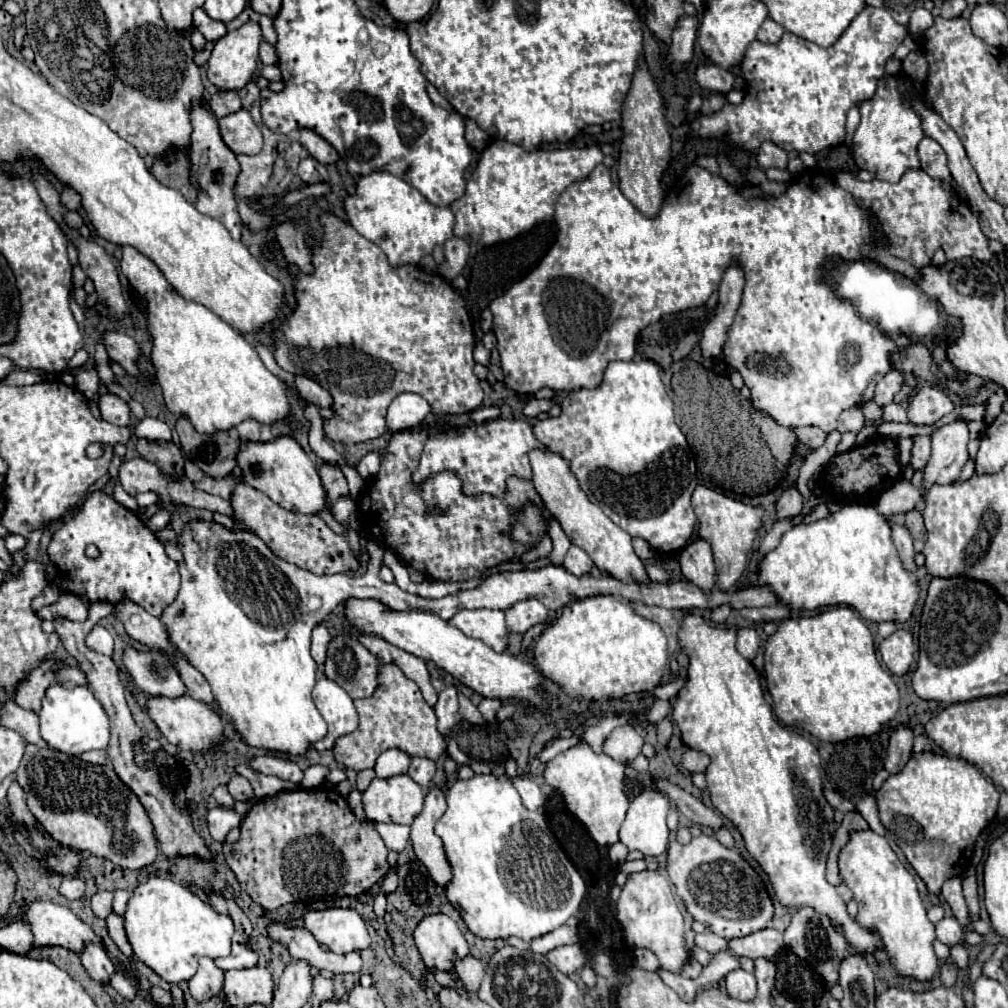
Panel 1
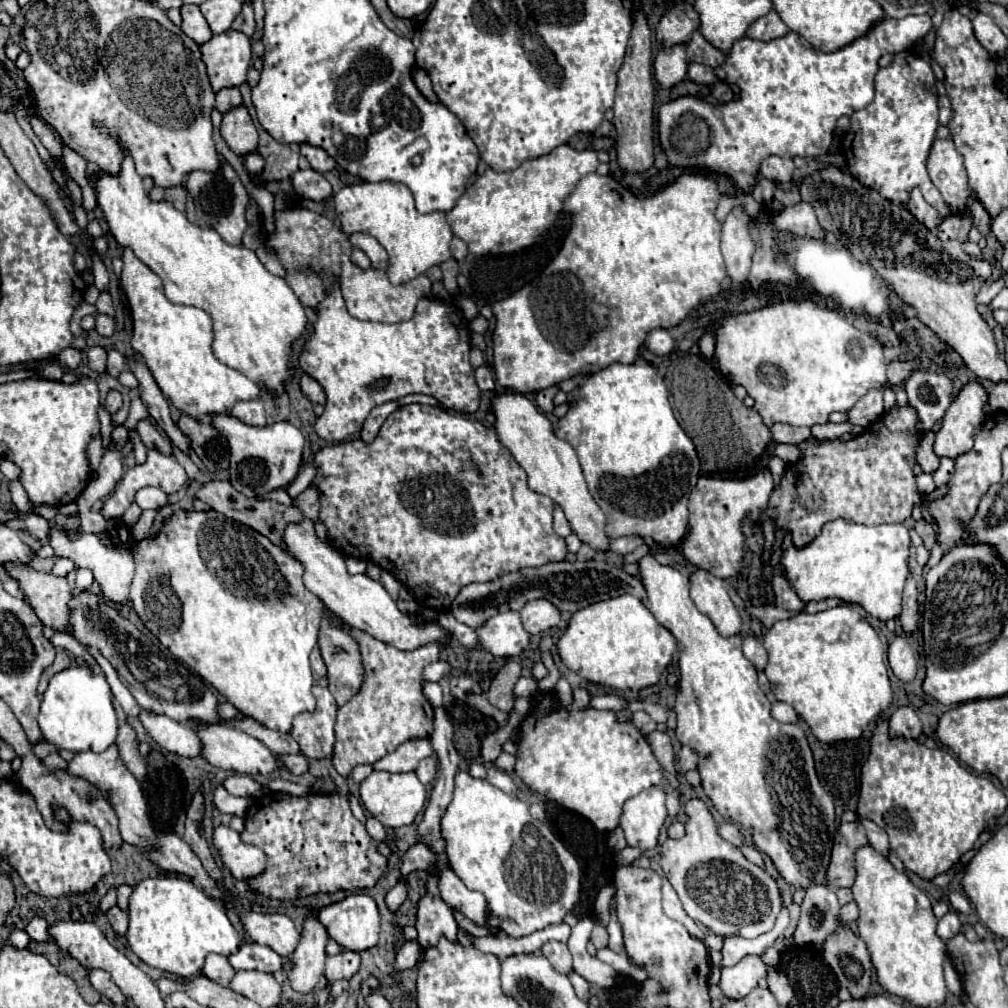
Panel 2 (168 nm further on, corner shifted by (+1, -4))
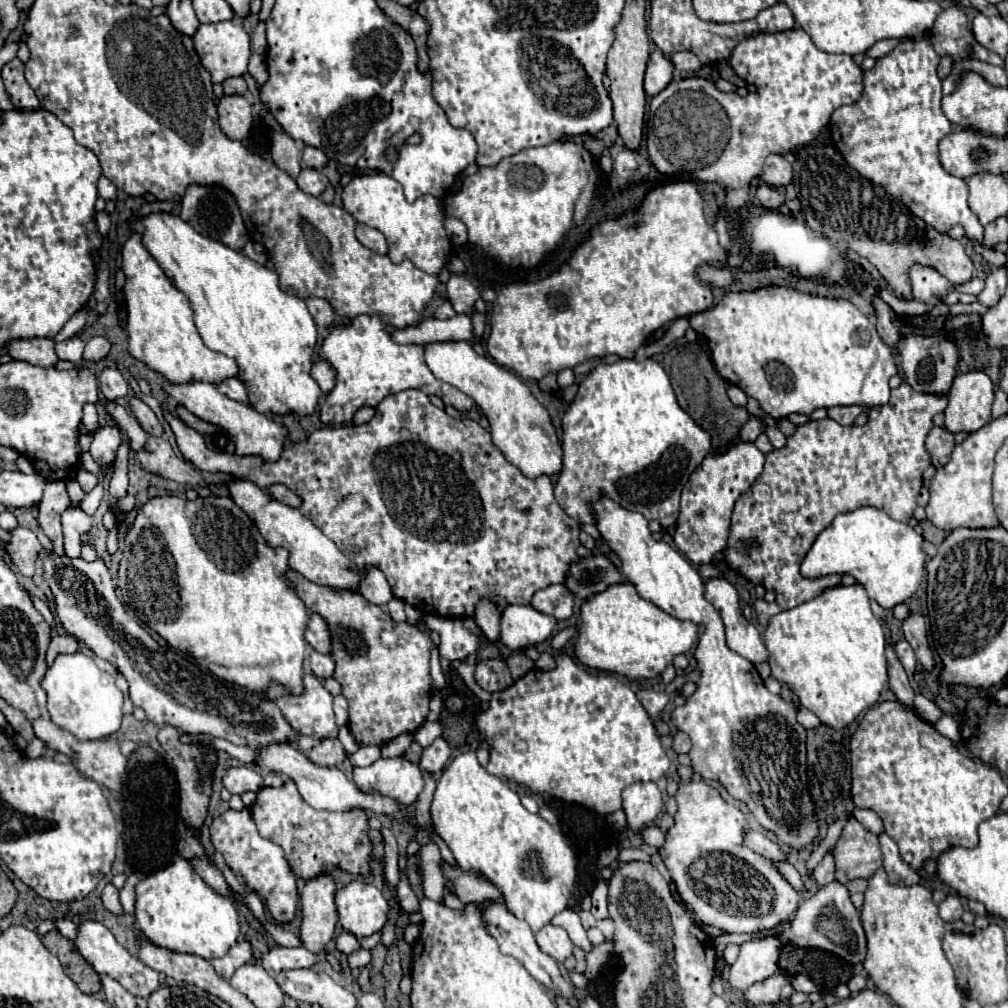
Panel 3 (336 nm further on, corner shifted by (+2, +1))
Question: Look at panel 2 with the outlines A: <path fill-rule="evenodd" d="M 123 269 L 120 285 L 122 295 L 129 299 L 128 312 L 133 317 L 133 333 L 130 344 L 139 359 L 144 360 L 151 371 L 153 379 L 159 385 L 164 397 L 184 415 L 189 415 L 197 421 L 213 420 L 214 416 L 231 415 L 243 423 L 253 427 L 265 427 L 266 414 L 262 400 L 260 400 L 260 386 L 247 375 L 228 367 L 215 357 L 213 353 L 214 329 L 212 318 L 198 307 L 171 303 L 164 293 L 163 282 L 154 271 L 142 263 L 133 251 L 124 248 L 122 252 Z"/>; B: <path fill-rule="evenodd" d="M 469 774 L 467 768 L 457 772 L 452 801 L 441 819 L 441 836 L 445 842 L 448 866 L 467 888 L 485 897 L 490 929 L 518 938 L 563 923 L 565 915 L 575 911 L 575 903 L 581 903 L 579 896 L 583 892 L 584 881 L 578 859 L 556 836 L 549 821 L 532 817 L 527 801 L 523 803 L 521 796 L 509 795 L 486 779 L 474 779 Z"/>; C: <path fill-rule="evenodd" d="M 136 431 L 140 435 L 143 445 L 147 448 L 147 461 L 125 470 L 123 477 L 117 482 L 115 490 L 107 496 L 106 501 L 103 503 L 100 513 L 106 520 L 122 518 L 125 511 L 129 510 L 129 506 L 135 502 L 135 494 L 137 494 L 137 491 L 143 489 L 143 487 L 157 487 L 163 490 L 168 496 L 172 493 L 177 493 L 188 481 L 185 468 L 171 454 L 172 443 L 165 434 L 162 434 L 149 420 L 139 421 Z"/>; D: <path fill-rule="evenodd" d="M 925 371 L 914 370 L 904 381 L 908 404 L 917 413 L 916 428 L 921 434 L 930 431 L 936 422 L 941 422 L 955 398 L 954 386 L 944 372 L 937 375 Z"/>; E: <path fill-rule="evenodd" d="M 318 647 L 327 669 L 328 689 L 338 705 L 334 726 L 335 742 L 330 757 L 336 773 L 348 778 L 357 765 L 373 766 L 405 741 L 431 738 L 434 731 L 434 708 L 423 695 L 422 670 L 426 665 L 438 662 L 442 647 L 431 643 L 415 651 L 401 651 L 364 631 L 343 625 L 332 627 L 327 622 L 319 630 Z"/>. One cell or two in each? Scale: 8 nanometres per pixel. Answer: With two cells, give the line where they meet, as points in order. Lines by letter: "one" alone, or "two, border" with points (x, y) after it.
A: two, border (259, 399), (240, 399), (232, 407), (230, 414)
B: one
C: two, border (147, 450), (149, 448), (156, 448), (163, 454), (171, 456)
D: one
E: two, border (345, 627), (356, 641), (360, 650), (364, 678), (356, 693), (338, 707)

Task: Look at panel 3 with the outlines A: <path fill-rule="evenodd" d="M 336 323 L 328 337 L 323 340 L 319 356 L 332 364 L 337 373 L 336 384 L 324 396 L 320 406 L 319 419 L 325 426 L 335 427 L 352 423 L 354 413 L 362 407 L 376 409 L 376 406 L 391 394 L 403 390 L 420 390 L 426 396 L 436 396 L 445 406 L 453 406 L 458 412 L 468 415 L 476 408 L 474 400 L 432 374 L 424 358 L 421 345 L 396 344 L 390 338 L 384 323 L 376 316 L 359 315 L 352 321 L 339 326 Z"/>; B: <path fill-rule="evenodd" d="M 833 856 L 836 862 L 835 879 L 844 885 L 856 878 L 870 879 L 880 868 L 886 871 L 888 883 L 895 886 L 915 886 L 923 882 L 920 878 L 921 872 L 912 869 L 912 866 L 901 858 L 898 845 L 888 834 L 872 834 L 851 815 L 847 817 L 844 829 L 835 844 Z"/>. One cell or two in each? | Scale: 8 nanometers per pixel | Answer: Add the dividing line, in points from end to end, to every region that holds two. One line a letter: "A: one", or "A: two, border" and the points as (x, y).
A: one
B: two, border (879, 835), (878, 844), (882, 855), (883, 867)

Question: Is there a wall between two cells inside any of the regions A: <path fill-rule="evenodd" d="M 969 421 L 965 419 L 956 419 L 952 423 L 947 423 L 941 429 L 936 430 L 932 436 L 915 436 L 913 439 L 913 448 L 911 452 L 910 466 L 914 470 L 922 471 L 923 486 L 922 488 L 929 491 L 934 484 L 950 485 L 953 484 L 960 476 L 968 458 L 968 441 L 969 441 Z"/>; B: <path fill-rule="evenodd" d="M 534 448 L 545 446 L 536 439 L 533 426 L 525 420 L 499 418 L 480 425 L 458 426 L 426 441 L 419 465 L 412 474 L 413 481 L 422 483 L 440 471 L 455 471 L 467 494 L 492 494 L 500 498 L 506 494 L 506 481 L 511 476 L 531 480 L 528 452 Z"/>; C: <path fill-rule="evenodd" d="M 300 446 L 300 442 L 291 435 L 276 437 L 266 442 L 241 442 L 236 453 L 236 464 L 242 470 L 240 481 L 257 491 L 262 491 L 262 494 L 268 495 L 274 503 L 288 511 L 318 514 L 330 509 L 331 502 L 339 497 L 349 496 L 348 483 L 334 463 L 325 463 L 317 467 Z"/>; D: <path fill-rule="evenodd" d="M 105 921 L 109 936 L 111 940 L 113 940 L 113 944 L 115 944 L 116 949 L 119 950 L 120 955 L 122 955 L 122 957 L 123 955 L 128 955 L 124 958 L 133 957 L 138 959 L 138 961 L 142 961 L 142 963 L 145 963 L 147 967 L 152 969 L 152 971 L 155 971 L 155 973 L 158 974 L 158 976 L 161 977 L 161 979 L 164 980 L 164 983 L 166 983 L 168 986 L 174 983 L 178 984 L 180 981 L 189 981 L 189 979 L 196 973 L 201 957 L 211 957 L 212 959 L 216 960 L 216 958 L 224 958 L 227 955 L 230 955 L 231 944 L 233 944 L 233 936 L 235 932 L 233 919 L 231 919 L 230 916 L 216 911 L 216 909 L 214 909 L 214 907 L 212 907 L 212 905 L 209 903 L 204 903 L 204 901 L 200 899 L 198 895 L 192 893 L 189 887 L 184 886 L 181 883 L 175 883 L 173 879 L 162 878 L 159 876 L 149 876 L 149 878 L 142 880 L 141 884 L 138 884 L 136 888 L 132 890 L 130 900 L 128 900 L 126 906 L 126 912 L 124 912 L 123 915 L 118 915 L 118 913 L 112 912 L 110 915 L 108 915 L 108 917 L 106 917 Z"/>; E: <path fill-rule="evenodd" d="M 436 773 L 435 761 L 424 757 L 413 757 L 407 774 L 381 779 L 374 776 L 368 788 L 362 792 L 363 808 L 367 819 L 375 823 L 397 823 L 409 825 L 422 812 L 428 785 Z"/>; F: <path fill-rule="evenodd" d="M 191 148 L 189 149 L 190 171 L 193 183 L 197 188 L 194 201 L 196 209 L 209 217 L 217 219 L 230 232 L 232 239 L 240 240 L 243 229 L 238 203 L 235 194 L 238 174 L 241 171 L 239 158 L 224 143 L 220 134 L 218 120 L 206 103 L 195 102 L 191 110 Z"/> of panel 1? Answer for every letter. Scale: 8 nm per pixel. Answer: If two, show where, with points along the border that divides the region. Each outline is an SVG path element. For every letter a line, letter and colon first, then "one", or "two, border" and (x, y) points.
A: two, border (931, 436), (930, 455), (922, 471)
B: one
C: two, border (318, 467), (321, 486), (326, 498), (330, 502)
D: two, border (123, 915), (125, 935), (131, 947), (132, 956)
E: two, border (406, 774), (416, 782), (426, 791)
F: one

